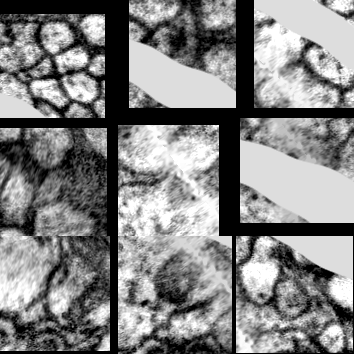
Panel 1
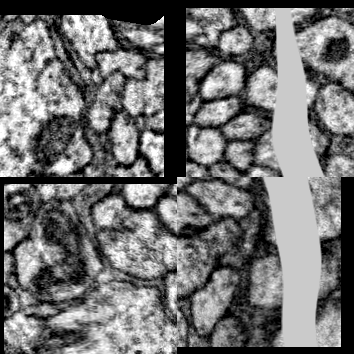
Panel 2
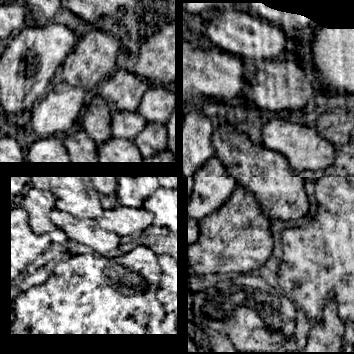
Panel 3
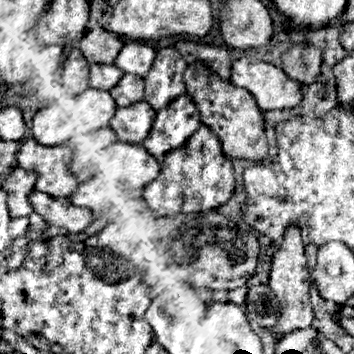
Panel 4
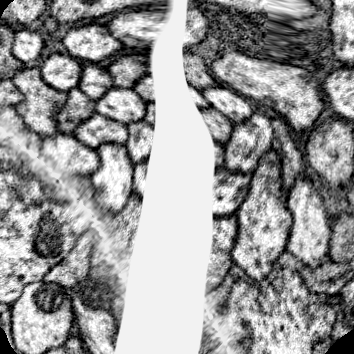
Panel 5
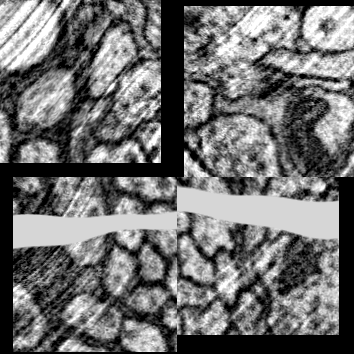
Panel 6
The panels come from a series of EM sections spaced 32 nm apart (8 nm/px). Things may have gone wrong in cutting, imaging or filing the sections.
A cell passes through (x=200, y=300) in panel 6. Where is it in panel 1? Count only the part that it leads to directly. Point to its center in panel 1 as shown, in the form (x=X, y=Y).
(x=45, y=69)

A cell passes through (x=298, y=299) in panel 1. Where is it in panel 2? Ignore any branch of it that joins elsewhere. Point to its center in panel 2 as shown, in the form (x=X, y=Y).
(x=227, y=338)

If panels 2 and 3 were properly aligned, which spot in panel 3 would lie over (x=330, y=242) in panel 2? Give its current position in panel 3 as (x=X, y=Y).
(x=247, y=72)

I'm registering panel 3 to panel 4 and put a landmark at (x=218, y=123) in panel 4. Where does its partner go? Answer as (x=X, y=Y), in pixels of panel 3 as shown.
(x=253, y=182)

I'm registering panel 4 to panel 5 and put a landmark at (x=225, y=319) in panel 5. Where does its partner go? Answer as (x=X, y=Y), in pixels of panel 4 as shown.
(x=262, y=211)

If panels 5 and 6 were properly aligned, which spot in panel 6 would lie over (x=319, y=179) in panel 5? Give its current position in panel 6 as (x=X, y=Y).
(x=78, y=83)

